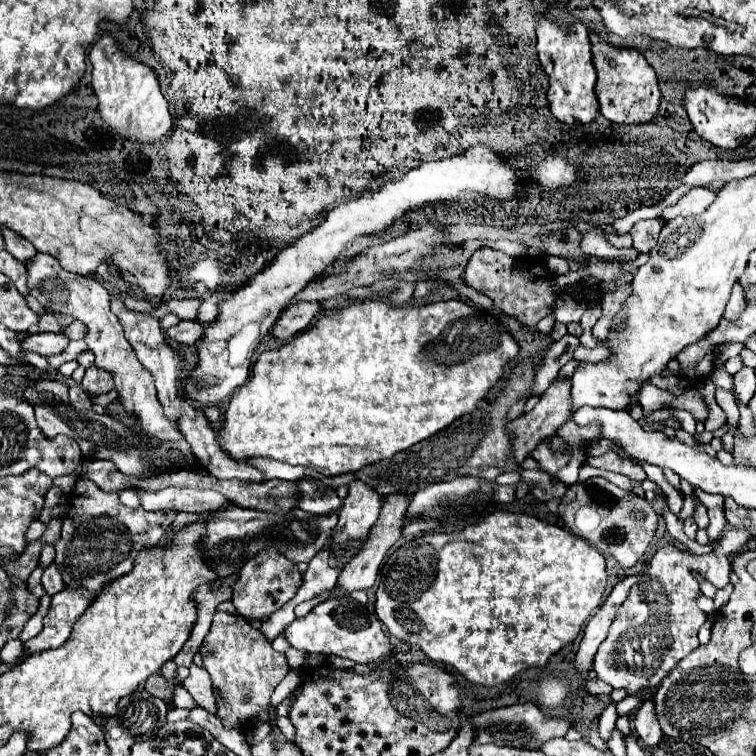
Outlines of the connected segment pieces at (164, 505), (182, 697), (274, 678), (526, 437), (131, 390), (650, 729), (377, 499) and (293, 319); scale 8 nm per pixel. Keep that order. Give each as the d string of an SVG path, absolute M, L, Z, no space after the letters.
M169 486L161 492L141 492L139 496L143 510L181 510L195 514L211 514L229 504L225 496L221 496L215 490L177 488L177 486Z
M175 684L175 688L173 688L173 704L177 708L193 708L195 706L193 698L181 688L181 684Z
M217 612L205 644L201 644L203 666L211 674L213 686L219 692L217 696L217 716L225 728L235 728L243 736L251 730L251 724L257 722L259 712L265 712L271 700L275 686L289 672L285 654L273 650L271 642L265 640L263 632L253 628L249 620L241 616L229 616Z
M555 378L549 384L549 388L541 394L537 406L531 412L527 412L525 416L519 416L519 418L515 418L509 424L509 432L515 434L515 440L513 440L513 456L515 456L515 462L523 462L531 454L531 450L545 436L555 434L569 420L569 414L571 414L571 380L569 378Z
M37 252L31 260L25 262L27 266L27 286L33 298L39 300L39 304L53 312L53 314L67 314L79 322L85 324L87 334L85 334L85 344L89 350L95 354L95 366L107 370L113 376L115 390L117 390L117 400L129 412L141 428L141 434L145 432L147 438L157 440L157 442L177 442L185 440L177 420L167 418L163 412L161 402L157 400L155 384L149 372L139 364L131 344L123 336L123 328L117 320L117 316L109 308L109 290L103 286L101 280L91 278L91 276L79 276L63 270L59 262L45 252Z
M645 700L641 704L641 708L637 708L635 712L635 730L637 730L637 736L641 738L641 742L645 744L645 748L653 750L655 746L659 746L661 738L663 738L663 732L659 728L659 722L655 718L655 712L653 712L653 702L651 700Z
M363 480L349 484L349 494L339 510L339 522L333 530L333 542L345 542L347 538L365 538L379 518L383 498L377 490Z
M297 302L281 314L281 320L273 326L271 334L277 338L291 338L303 332L321 312L323 308L319 302Z

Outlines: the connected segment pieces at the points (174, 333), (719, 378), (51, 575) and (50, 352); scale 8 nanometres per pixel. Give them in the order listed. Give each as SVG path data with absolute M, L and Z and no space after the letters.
M185 320L185 322L179 322L177 326L171 326L171 328L167 330L167 336L169 336L171 340L177 340L177 342L193 344L193 342L201 340L201 336L205 334L205 328L207 328L207 322Z
M717 364L717 366L715 366L715 370L713 370L713 374L709 376L709 380L711 380L715 386L721 386L721 388L727 390L727 392L733 392L733 376L725 370L723 364Z
M55 562L49 564L49 566L45 568L45 572L43 572L41 582L43 582L43 588L45 588L45 592L47 592L49 596L61 592L61 588L63 588L65 584L63 584L63 578L61 578L61 568L59 568L59 564L55 564Z
M39 333L19 340L21 348L36 352L46 358L62 353L68 346L68 339L61 333Z

